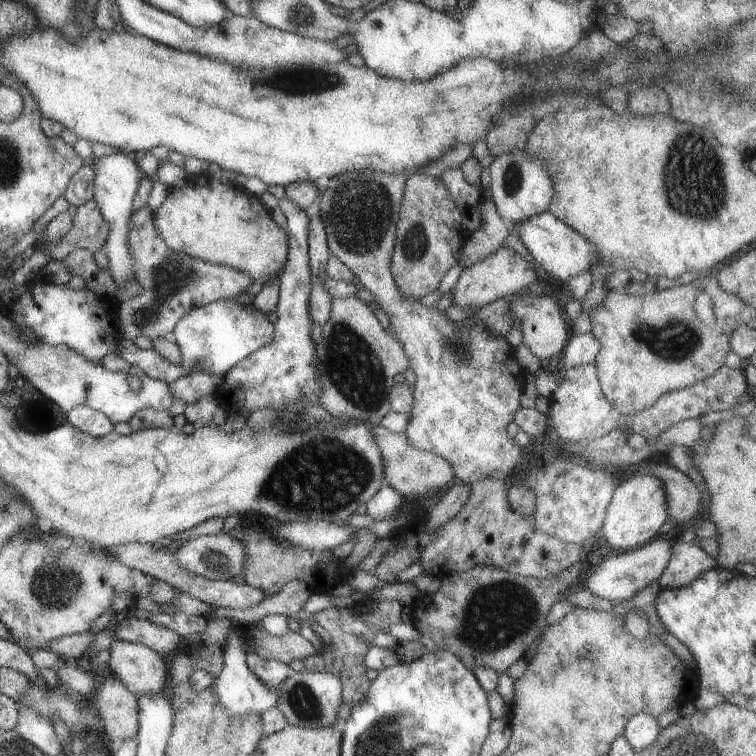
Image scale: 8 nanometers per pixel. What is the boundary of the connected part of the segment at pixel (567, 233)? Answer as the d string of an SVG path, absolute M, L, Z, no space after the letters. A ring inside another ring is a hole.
M549 211L531 216L522 223L509 225L513 234L519 238L523 248L531 254L535 265L543 268L545 272L559 280L569 280L571 276L577 276L579 272L587 272L595 260L599 260L599 252L587 242L578 232L557 220Z

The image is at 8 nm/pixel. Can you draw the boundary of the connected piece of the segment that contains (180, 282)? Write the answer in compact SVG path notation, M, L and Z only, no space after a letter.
M147 218L134 219L127 224L127 252L131 254L131 268L133 268L136 291L128 300L117 303L117 323L121 335L130 341L136 336L145 336L149 340L170 339L177 332L175 323L181 318L182 313L213 301L233 299L234 296L245 292L246 287L252 283L245 272L237 272L235 268L229 268L225 264L207 264L191 256L173 252L171 248L167 248L167 244L161 240L159 232L153 228L151 220Z

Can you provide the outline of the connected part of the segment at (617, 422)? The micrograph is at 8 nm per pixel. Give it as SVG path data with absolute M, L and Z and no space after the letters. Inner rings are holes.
M579 364L569 370L559 370L559 384L548 396L545 417L551 436L563 442L587 439L591 445L610 430L624 429L622 416L603 398L599 388L595 366Z

